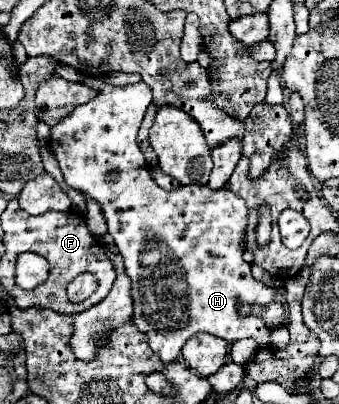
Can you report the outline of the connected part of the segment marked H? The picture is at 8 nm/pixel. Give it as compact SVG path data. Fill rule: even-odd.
M90 77L90 87L96 87L98 95L90 99L90 103L78 105L74 109L76 115L70 113L70 117L50 129L50 147L60 163L66 183L96 199L104 211L108 233L124 257L124 267L132 281L132 323L148 337L150 349L158 353L164 365L168 365L178 359L184 343L200 331L222 337L228 343L252 337L260 347L270 345L270 331L266 329L262 315L242 315L240 305L266 307L268 303L282 299L286 287L270 287L256 281L250 273L250 263L242 259L244 229L248 225L246 201L230 189L212 191L208 185L184 185L174 191L158 187L150 177L150 168L136 143L138 127L152 103L150 87L144 81L116 87L102 77ZM110 169L120 171L118 179L106 181Z

